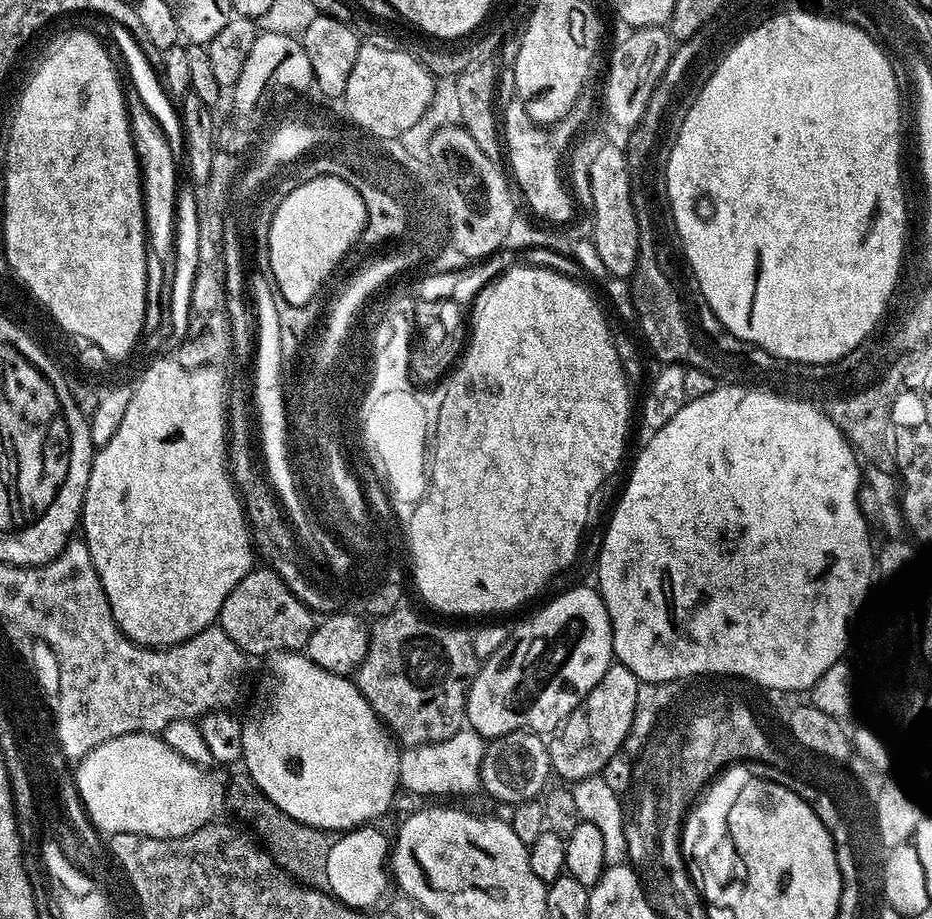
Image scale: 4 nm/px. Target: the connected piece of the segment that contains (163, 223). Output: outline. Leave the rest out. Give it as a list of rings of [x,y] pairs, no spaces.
[[[137,98],[127,101],[128,123],[132,129],[132,145],[140,161],[140,179],[144,194],[144,226],[148,257],[146,258],[146,313],[149,317],[169,311],[172,279],[175,274],[175,236],[178,191],[176,192],[177,153],[172,152],[162,127],[150,110]]]

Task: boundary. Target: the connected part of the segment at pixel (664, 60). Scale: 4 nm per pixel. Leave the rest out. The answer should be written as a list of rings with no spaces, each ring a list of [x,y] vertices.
[[[665,27],[633,29],[627,34],[628,36],[615,46],[610,56],[604,88],[606,114],[600,120],[603,126],[612,130],[612,136],[625,142],[641,120],[653,93],[657,91],[674,51],[671,33]]]

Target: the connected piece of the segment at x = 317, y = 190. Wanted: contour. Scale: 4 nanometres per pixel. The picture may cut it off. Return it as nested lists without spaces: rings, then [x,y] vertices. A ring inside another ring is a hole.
[[[318,176],[307,179],[284,195],[283,202],[271,213],[268,226],[269,252],[266,268],[276,279],[278,296],[296,307],[317,299],[320,287],[332,276],[332,271],[344,260],[352,243],[361,239],[361,232],[367,222],[367,210],[358,190],[336,176]]]

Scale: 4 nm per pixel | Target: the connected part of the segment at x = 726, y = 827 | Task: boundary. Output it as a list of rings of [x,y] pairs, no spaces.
[[[728,766],[709,783],[684,817],[680,833],[680,850],[686,861],[696,863],[697,872],[695,870],[694,880],[697,885],[702,886],[705,901],[716,902],[716,850],[730,839],[731,807],[735,805],[735,799],[739,798],[740,792],[748,788],[748,784],[761,784],[764,779],[763,775],[751,772],[748,766]]]

